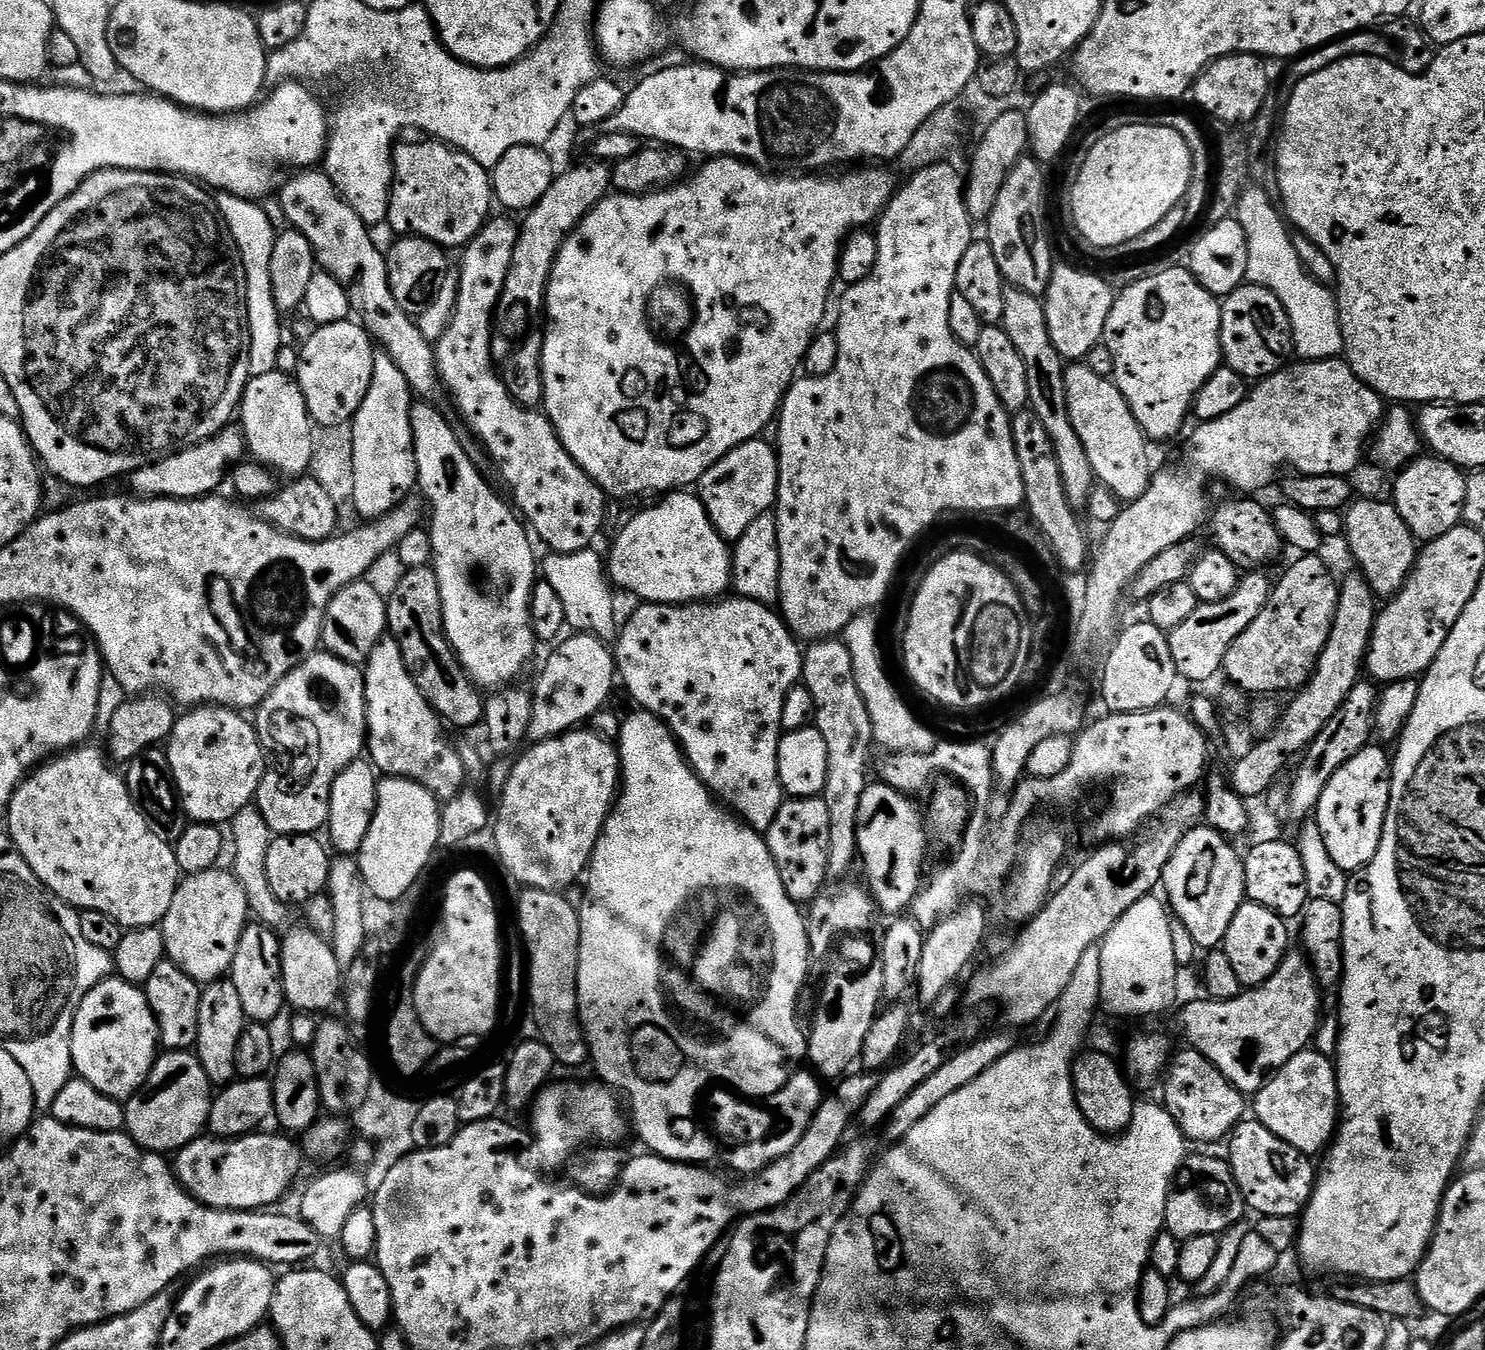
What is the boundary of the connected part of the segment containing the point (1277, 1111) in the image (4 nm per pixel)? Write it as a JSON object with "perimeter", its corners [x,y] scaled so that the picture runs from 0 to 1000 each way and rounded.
{"perimeter":[[[884,779],[871,781],[871,784],[855,797],[844,812],[845,829],[881,858],[886,857],[886,853],[891,854],[896,848],[904,829],[899,787],[890,780]]]}

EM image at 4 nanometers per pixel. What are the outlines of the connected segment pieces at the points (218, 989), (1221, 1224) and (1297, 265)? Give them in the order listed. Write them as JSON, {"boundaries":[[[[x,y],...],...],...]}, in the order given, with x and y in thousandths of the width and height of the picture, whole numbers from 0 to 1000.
{"boundaries":[[[[149,724],[137,730],[133,745],[133,761],[131,781],[135,784],[136,793],[139,793],[140,799],[145,804],[153,804],[160,799],[159,779],[160,769],[163,769],[166,761],[166,753],[163,742],[160,740],[160,733],[155,724]]],[[[803,854],[798,859],[787,885],[787,899],[784,903],[786,912],[795,919],[805,916],[822,916],[838,903],[838,885],[826,859],[815,855]]],[[[841,138],[835,144],[835,149],[831,155],[831,162],[836,167],[839,173],[839,185],[840,193],[839,194],[839,207],[841,210],[846,210],[853,215],[855,215],[863,224],[863,227],[867,233],[867,238],[870,242],[870,256],[872,263],[875,267],[898,267],[904,261],[905,251],[904,250],[904,241],[902,241],[902,227],[900,217],[896,213],[890,211],[881,204],[878,196],[875,193],[874,186],[870,179],[871,173],[861,153],[860,149],[851,142],[848,138]]]]}

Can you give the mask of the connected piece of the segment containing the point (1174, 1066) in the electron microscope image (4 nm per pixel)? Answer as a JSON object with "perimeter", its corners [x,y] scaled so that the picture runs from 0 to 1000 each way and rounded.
{"perimeter":[[[805,778],[793,779],[789,783],[784,803],[782,817],[787,824],[795,832],[798,842],[808,847],[816,847],[828,841],[830,836],[838,829],[838,810],[834,809],[828,800],[822,796],[820,790]]]}

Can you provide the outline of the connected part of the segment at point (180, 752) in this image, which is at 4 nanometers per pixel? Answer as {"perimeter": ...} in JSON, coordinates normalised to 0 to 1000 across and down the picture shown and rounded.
{"perimeter":[[[132,523],[127,527],[125,530],[122,530],[119,534],[119,537],[116,539],[116,544],[113,546],[112,549],[112,556],[113,559],[113,564],[114,564],[114,570],[116,571],[116,578],[119,581],[119,585],[120,587],[120,595],[123,599],[125,605],[127,608],[133,610],[144,610],[146,612],[151,612],[156,609],[164,599],[168,598],[170,595],[174,582],[178,578],[178,573],[179,571],[179,558],[177,551],[175,550],[175,544],[172,543],[172,537],[169,533],[167,533],[166,530],[162,529],[158,524],[154,524],[153,523]]]}

